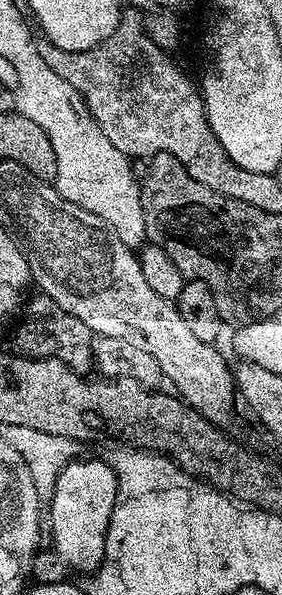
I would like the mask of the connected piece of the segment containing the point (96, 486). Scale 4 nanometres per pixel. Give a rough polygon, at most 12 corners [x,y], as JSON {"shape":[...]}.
{"shape":[[66,466],[47,506],[52,551],[92,574],[105,557],[117,476]]}

